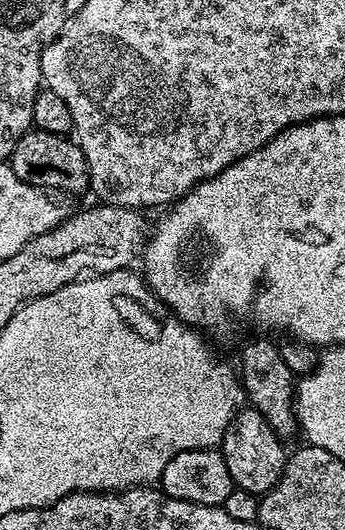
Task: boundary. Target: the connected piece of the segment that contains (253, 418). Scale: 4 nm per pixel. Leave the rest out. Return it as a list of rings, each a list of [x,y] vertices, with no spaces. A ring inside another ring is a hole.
[[[248,405],[237,411],[230,421],[218,450],[226,461],[226,469],[230,469],[233,484],[241,491],[259,497],[274,489],[282,477],[286,458],[283,445],[275,429],[267,423],[266,417]]]

